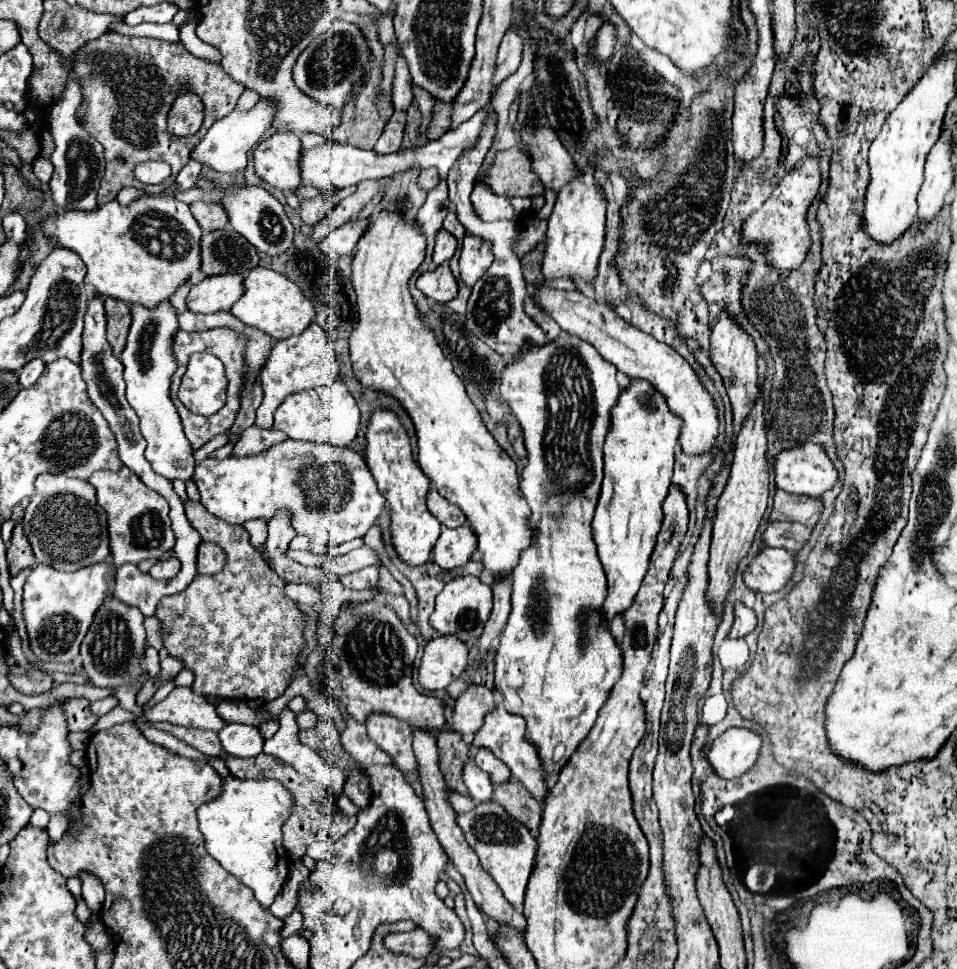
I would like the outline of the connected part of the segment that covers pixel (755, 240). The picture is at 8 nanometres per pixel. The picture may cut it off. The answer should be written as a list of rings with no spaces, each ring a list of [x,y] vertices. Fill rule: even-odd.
[[[804,159],[802,165],[794,167],[774,189],[772,197],[754,211],[742,225],[740,241],[746,245],[760,245],[766,255],[766,263],[774,269],[796,269],[804,261],[808,247],[810,247],[810,235],[806,225],[806,211],[818,193],[820,187],[820,173],[818,173],[818,161],[816,159]]]

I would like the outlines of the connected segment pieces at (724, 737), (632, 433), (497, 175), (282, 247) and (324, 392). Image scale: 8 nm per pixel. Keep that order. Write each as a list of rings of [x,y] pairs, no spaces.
[[[732,727],[714,739],[708,761],[718,777],[736,779],[756,763],[760,745],[760,737],[754,731]]]
[[[630,381],[622,391],[616,407],[612,409],[612,427],[604,445],[604,481],[602,493],[594,515],[594,541],[598,545],[598,555],[608,575],[608,595],[600,609],[606,625],[616,615],[622,615],[632,603],[640,589],[640,583],[648,571],[648,561],[656,545],[656,535],[662,523],[662,503],[668,495],[672,469],[674,469],[674,451],[680,437],[680,417],[672,415],[664,397],[654,391],[646,381]]]
[[[520,147],[496,151],[492,167],[484,175],[484,183],[504,197],[538,197],[542,181],[532,173],[528,155]]]
[[[238,187],[238,189],[226,189],[226,197],[222,201],[228,217],[230,217],[230,225],[242,235],[246,237],[260,253],[266,253],[270,257],[276,257],[280,253],[284,253],[294,239],[294,227],[288,219],[288,215],[284,213],[284,207],[278,199],[274,199],[266,189],[262,187]]]
[[[336,381],[328,387],[292,393],[284,399],[284,403],[278,407],[274,415],[274,427],[288,433],[292,439],[328,443],[336,447],[348,447],[356,437],[358,425],[360,425],[360,411],[344,381]]]

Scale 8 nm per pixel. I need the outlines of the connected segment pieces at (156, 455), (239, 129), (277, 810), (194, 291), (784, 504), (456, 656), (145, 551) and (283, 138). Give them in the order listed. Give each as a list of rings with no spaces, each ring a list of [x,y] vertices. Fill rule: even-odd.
[[[160,303],[148,311],[148,307],[132,307],[132,325],[126,339],[126,349],[120,355],[124,365],[124,381],[126,381],[126,399],[132,409],[140,417],[140,429],[144,439],[148,441],[146,459],[150,461],[154,473],[166,479],[182,479],[190,481],[194,475],[194,449],[188,443],[180,415],[170,399],[170,377],[176,371],[176,357],[172,351],[172,341],[178,331],[178,315],[172,303]],[[152,333],[152,335],[146,335]]]
[[[258,101],[258,105],[252,111],[240,113],[232,111],[224,119],[216,121],[210,131],[196,143],[196,147],[190,153],[190,159],[196,159],[200,165],[210,167],[218,173],[236,173],[246,167],[246,155],[248,151],[264,137],[264,133],[270,129],[272,119],[276,113],[276,103],[272,101]]]
[[[232,775],[222,779],[222,791],[216,799],[204,803],[198,807],[198,829],[206,839],[208,853],[234,877],[238,877],[246,887],[250,887],[256,895],[256,899],[262,903],[264,909],[268,909],[276,895],[280,893],[280,887],[284,885],[284,879],[288,875],[288,855],[282,847],[282,825],[292,813],[294,797],[290,791],[284,789],[282,783],[276,783],[272,779],[252,779],[252,781],[240,781]]]
[[[242,275],[206,277],[194,285],[186,297],[186,307],[192,313],[228,311],[242,297]]]
[[[776,491],[768,521],[796,521],[806,527],[814,527],[816,521],[820,519],[820,513],[822,513],[820,499]]]
[[[440,635],[428,641],[420,671],[418,683],[426,691],[446,689],[452,681],[456,681],[468,665],[468,647],[454,635]]]
[[[122,467],[116,473],[98,471],[90,477],[90,483],[96,489],[96,499],[100,507],[104,507],[108,515],[108,537],[114,567],[160,557],[164,551],[174,547],[176,535],[170,529],[166,499],[156,491],[148,489],[128,467]]]
[[[280,131],[280,133],[274,133],[270,135],[268,139],[260,141],[254,149],[254,171],[260,179],[264,179],[266,183],[270,183],[272,187],[278,187],[282,191],[294,191],[296,187],[302,185],[302,179],[300,179],[300,139],[296,133],[290,133],[290,131]]]

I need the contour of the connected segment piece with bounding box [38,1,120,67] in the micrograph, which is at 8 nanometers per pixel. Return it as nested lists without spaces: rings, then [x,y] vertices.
[[[44,1],[44,15],[40,19],[38,33],[46,45],[50,45],[54,51],[60,53],[64,65],[68,67],[72,63],[72,59],[76,57],[76,51],[80,51],[80,47],[84,47],[92,39],[98,39],[100,35],[104,35],[108,31],[110,23],[114,23],[118,19],[120,17],[114,17],[114,15],[92,13],[80,5],[68,5],[66,1]]]

